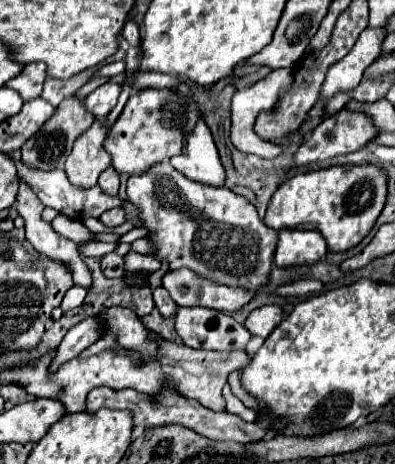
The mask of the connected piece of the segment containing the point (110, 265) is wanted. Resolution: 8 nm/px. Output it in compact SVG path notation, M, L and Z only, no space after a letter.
M116 252L106 254L102 258L102 272L106 278L116 278L116 276L124 276L124 258L118 256Z

